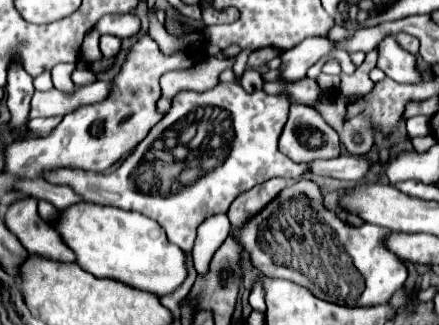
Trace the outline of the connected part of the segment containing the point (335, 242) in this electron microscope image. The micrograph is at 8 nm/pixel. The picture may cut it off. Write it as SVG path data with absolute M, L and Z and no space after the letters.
M298 180L290 184L272 202L268 202L256 216L246 220L242 226L230 228L230 236L248 252L250 262L264 276L290 280L294 284L308 288L314 296L322 300L346 304L346 306L386 304L390 294L406 282L408 268L386 246L386 238L390 234L394 232L380 228L380 226L372 226L372 224L362 224L360 228L348 226L334 210L328 210L324 206L320 186L314 180Z

